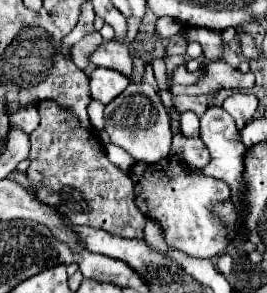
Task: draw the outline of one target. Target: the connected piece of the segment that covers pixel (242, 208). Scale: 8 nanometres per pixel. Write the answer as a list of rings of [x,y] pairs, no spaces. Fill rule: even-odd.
[[[209,106],[203,114],[201,120],[201,138],[207,150],[211,152],[211,162],[201,170],[205,176],[213,176],[217,180],[223,180],[231,188],[231,202],[235,204],[237,210],[237,222],[235,222],[235,238],[247,240],[247,232],[243,230],[243,214],[247,212],[247,182],[243,178],[243,166],[245,166],[245,144],[241,140],[241,132],[235,124],[235,120],[221,108],[221,106]]]

